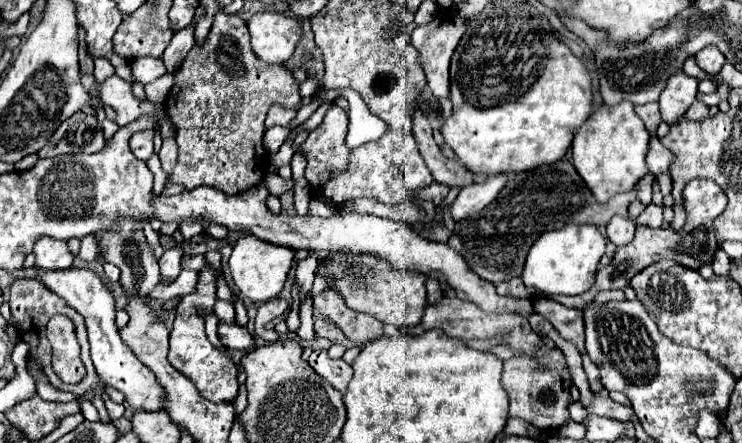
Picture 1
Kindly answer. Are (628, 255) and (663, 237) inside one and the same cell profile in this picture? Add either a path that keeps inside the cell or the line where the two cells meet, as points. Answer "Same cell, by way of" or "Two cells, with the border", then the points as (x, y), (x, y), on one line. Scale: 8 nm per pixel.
Same cell, by way of (642, 248)

